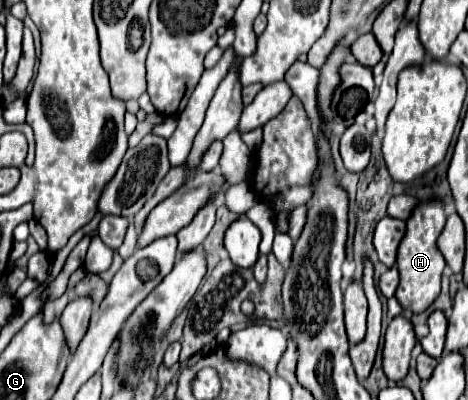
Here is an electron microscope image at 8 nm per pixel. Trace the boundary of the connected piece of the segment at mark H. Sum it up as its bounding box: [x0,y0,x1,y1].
[395,199,445,313]

